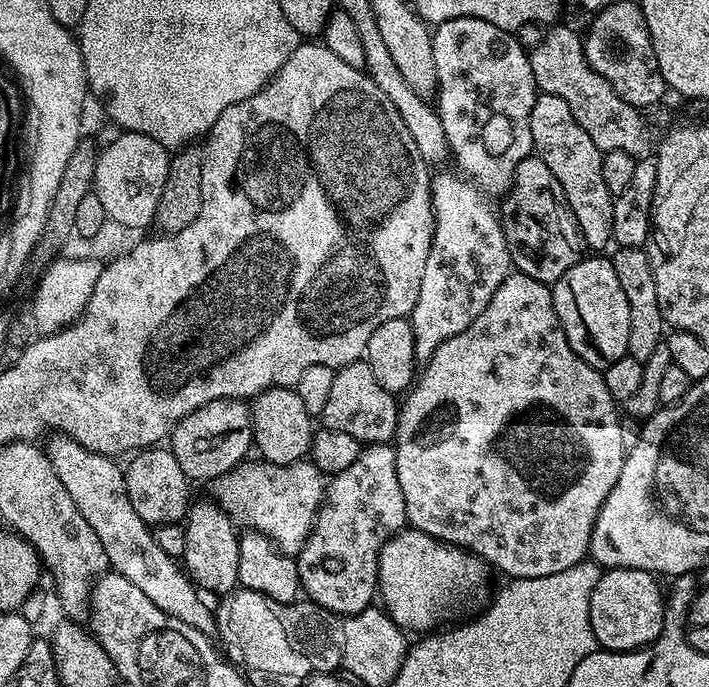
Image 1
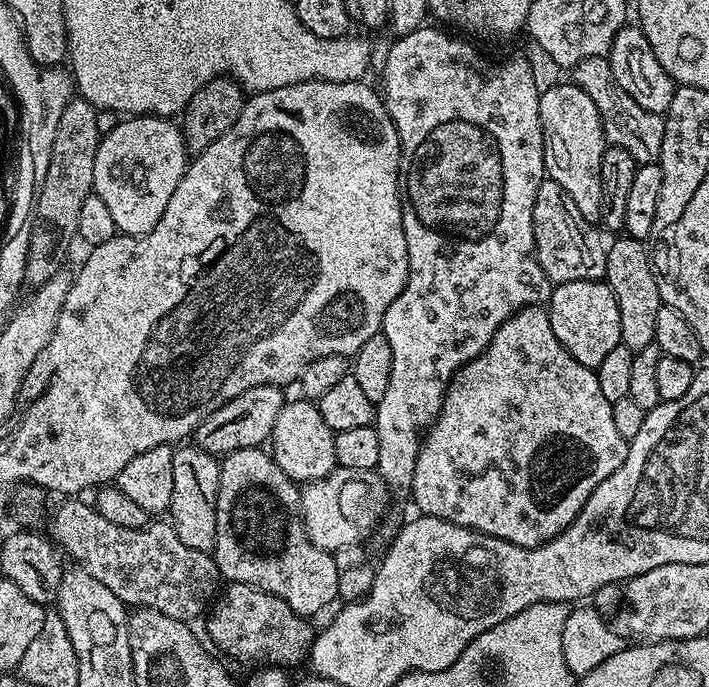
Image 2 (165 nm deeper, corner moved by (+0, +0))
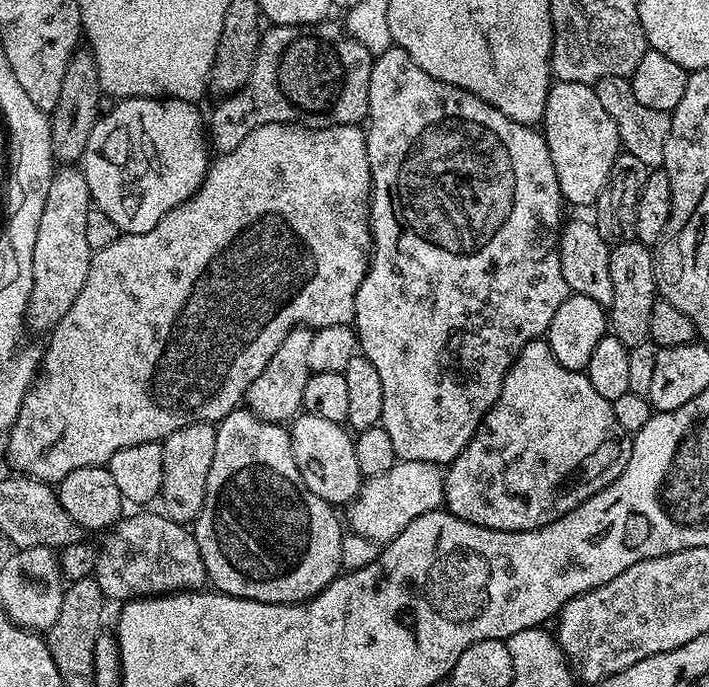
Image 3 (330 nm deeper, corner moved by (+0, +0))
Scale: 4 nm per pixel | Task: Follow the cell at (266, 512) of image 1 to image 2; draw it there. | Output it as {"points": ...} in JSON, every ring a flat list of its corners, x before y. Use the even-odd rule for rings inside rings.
{"points":[[337,466,326,478,307,481,300,488,300,514,310,542,333,554,339,553,339,548,362,543,379,526,388,508,388,496,390,489,375,470,346,470]]}

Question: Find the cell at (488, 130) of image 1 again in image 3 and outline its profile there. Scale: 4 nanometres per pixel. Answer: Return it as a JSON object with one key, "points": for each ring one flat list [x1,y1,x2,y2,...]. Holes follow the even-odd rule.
{"points":[[395,46,387,48,382,55,375,57,372,61,370,98,368,99,368,118,366,121,366,154,370,158,370,166,372,167,372,258,368,262,368,272,364,276,362,286,358,286,358,294,356,295,354,327,358,348,363,356,370,358,370,362,374,362,374,367,378,369,382,381,382,418,380,424,386,430,386,434,390,434,390,442,394,445,397,461,430,462,431,464,447,466,452,463,454,458,458,458,458,454,462,454,462,450,476,432,477,426,482,422,482,418,494,406,494,402,504,385,506,374,513,362,520,357,520,351,530,341,539,340,547,333,550,321,553,320,554,313,558,311,558,306,562,306,562,302,566,302,566,298,570,295,570,290,566,286,566,278,562,278,562,262,560,261,560,229,562,227,560,204,562,205,562,197,558,186,558,174,554,174,554,162,550,158,550,150,546,146,543,135,533,125,514,122,514,118,502,114,502,110,490,106,482,98,426,74,426,70,422,70,422,66,418,66,418,62,414,62,414,58,410,58,410,54,406,54,406,50]]}

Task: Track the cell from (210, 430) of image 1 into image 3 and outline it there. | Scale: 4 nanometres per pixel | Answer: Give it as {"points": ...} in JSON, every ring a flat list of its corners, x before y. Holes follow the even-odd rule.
{"points":[[303,326,293,328,289,332,288,337,282,342,282,346,278,346,274,358,270,358,270,362,266,362,266,370,262,370,262,374,258,374,258,378,254,378,254,382,250,382,244,395,249,412,271,424,284,424,291,421,303,409,302,393,306,391,306,382,312,375,309,361,312,334,313,329]]}

